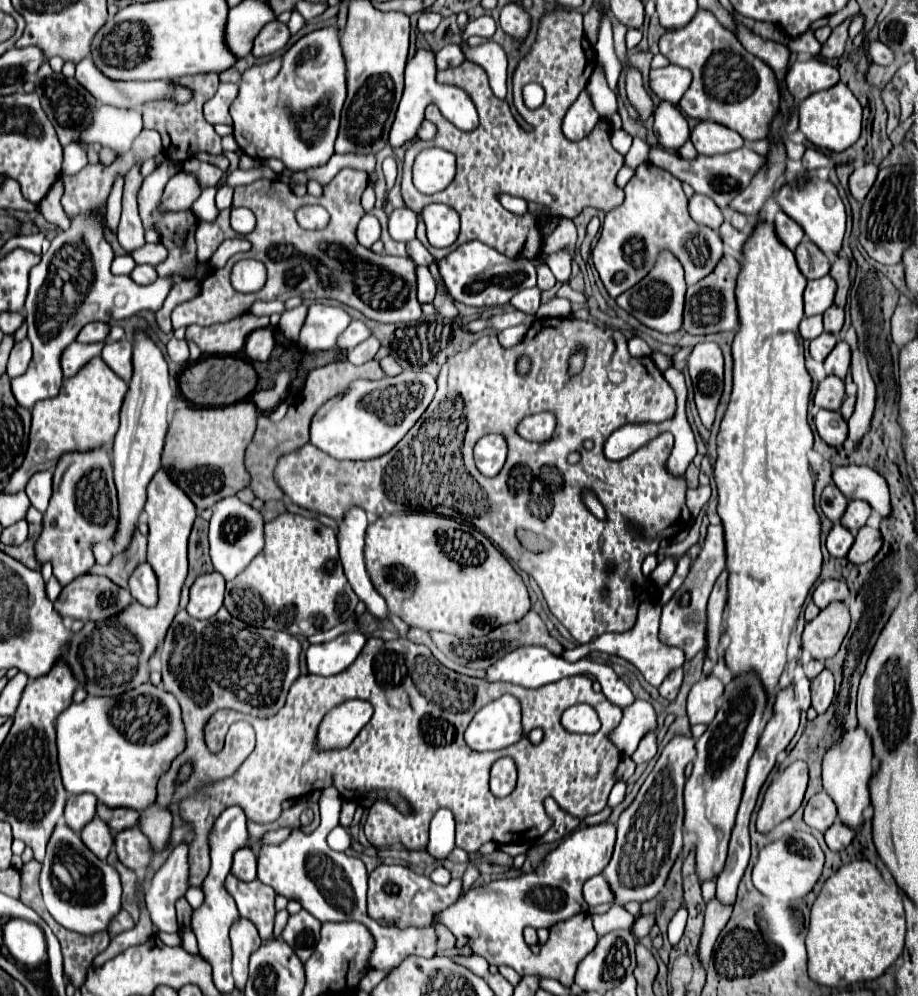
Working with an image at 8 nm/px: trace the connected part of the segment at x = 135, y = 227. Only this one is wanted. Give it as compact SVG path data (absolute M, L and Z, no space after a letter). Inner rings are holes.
M140 165L132 167L128 175L124 177L124 197L122 197L122 219L118 225L118 241L124 247L126 253L132 253L132 249L140 249L140 245L146 243L144 239L144 227L138 215L138 203L136 203L136 191L140 189L142 177L140 177Z

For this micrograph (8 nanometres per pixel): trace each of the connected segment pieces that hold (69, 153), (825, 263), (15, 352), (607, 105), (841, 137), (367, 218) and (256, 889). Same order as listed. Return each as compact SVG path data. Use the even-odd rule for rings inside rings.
M70 143L68 147L64 147L62 175L76 175L84 165L86 165L86 151L80 145Z
M804 237L804 239L800 241L800 245L798 245L796 251L794 251L794 257L796 257L796 263L798 263L800 273L802 273L806 279L824 277L824 275L828 275L828 271L830 271L830 261L828 261L828 257L826 257L816 245L812 245L812 241L808 241L808 237Z
M24 339L24 341L16 343L14 349L12 349L12 353L10 353L8 371L6 371L8 377L12 379L12 377L24 375L26 369L28 369L28 365L30 365L30 361L32 361L32 345L30 345L28 339Z
M598 64L590 77L590 81L588 81L588 85L586 85L586 91L590 95L590 101L592 101L594 109L600 113L600 117L606 117L606 115L610 115L618 109L616 93L608 87L604 70Z
M840 83L832 89L814 93L812 97L806 97L804 101L798 103L798 117L800 117L800 125L798 129L808 137L808 141L812 141L816 147L826 149L826 151L844 151L850 145L856 143L856 139L860 137L860 129L862 129L862 107L858 103L858 99L854 97L854 93L848 89L848 85Z
M366 213L362 219L360 219L360 223L358 223L358 231L356 231L356 237L358 237L358 241L364 245L364 247L372 247L372 243L376 243L378 239L380 239L380 221L374 217L374 215L370 215L370 213Z
M232 873L226 877L224 887L236 901L240 915L250 919L258 927L258 933L264 941L272 941L274 915L276 915L276 907L274 907L276 891L258 879L252 883L240 881L238 877L232 877Z

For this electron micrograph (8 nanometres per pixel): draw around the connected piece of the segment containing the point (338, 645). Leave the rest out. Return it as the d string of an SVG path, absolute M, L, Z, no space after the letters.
M360 631L342 633L340 637L322 643L310 645L306 651L308 671L314 675L336 675L344 671L360 655L366 643L366 635Z

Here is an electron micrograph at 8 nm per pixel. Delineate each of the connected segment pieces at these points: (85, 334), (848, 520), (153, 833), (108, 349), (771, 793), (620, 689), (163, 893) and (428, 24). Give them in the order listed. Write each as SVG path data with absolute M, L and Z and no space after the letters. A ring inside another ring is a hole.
M88 323L76 341L80 343L100 343L100 341L106 341L108 339L108 333L110 333L110 325L108 323Z
M860 499L850 501L848 509L846 509L844 517L842 517L842 525L848 527L852 533L856 533L860 527L866 525L866 521L870 517L870 511L872 509L870 509L870 505L866 501L860 501Z
M154 803L152 807L148 807L142 813L140 829L150 839L152 849L154 851L162 851L166 847L170 831L172 831L172 813L168 809L160 807L158 803Z
M122 339L122 341L108 341L102 349L102 359L104 363L126 383L132 379L132 343Z
M794 761L782 775L768 787L762 807L758 811L758 833L770 833L778 823L792 817L802 805L808 783L808 767L804 761Z
M580 659L580 673L594 675L602 685L602 693L610 701L614 701L614 705L618 705L620 709L626 709L626 705L630 705L634 701L630 687L612 671L612 667L602 665L602 663L594 663L588 659Z
M180 843L172 849L166 863L152 877L150 889L146 891L146 905L152 921L160 931L176 933L176 911L174 903L188 891L188 843Z
M424 11L424 13L420 15L420 19L418 19L418 31L420 31L420 33L434 31L434 29L440 25L440 21L442 21L442 17L440 17L438 13L434 13L434 11Z

